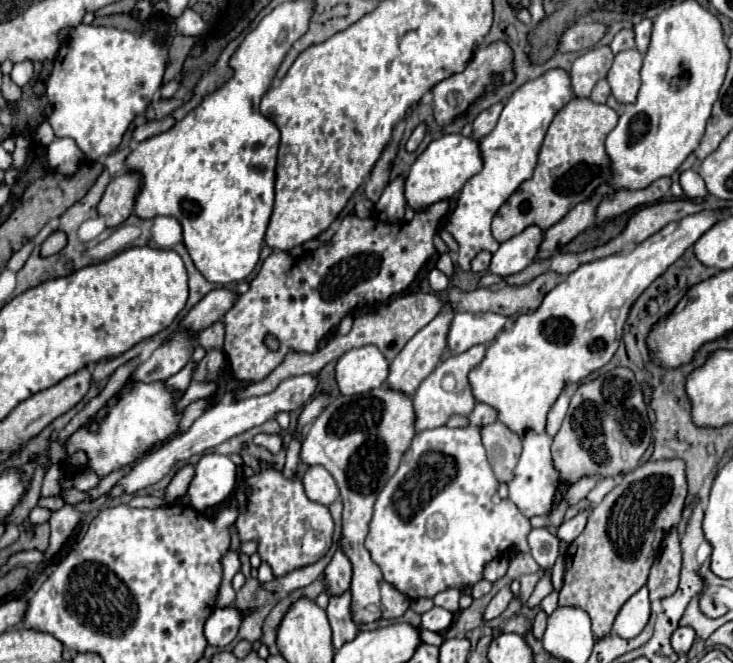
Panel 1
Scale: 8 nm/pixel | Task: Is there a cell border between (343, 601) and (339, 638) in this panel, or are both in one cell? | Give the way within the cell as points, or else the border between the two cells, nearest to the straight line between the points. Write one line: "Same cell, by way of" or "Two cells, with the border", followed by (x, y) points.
Same cell, by way of (336, 613), (331, 618), (338, 636)

